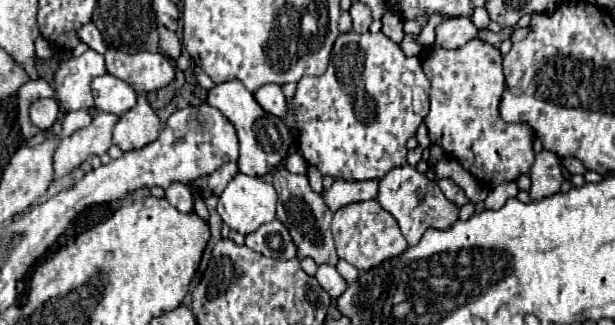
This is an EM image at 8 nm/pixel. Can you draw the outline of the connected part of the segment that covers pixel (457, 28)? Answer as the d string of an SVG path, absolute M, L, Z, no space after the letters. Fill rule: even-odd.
M451 18L435 28L435 46L439 48L461 48L477 36L477 28L469 18Z

